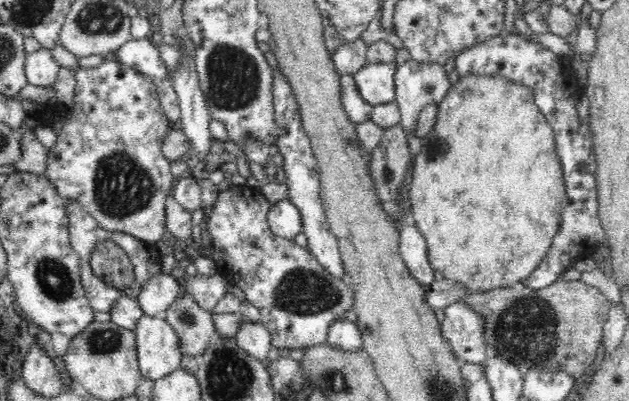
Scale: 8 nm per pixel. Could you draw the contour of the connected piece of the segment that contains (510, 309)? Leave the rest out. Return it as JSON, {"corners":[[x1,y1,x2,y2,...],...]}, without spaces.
{"corners":[[558,279,554,284,540,290,524,287,523,290,504,287,486,292,469,292,460,301,470,305,474,311,486,319,486,344,496,347,496,354,518,365,522,376,528,369,540,371,564,371,578,377,590,364,597,364,601,357,600,346,604,325,611,309,608,298,594,286,581,280,565,281]]}

